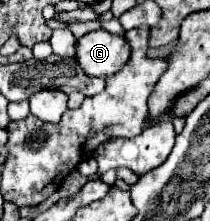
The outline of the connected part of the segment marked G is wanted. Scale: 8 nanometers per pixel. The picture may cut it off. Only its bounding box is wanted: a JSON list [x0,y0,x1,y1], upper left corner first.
[77,29,131,77]

